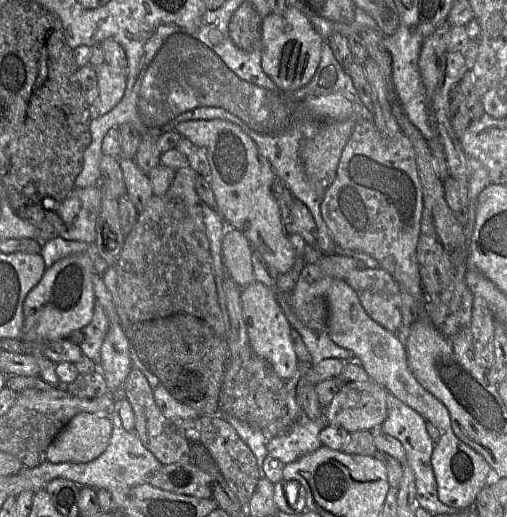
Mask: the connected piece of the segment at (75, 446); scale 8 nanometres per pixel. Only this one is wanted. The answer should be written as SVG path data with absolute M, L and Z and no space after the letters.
M78 413L50 444L46 460L53 464L90 462L106 450L112 430L113 424L109 416Z

